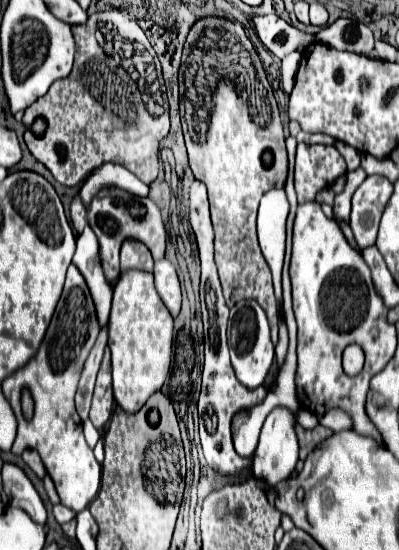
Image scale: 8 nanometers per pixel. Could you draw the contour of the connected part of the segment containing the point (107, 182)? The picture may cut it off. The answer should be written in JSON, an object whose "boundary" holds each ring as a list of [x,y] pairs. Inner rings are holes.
{"boundary":[[[103,164],[97,170],[93,170],[93,174],[85,180],[83,188],[81,188],[81,200],[89,206],[91,196],[101,188],[101,186],[117,186],[121,190],[127,190],[131,194],[137,196],[147,196],[149,186],[143,184],[135,174],[131,174],[127,168],[119,166],[119,164]]]}

